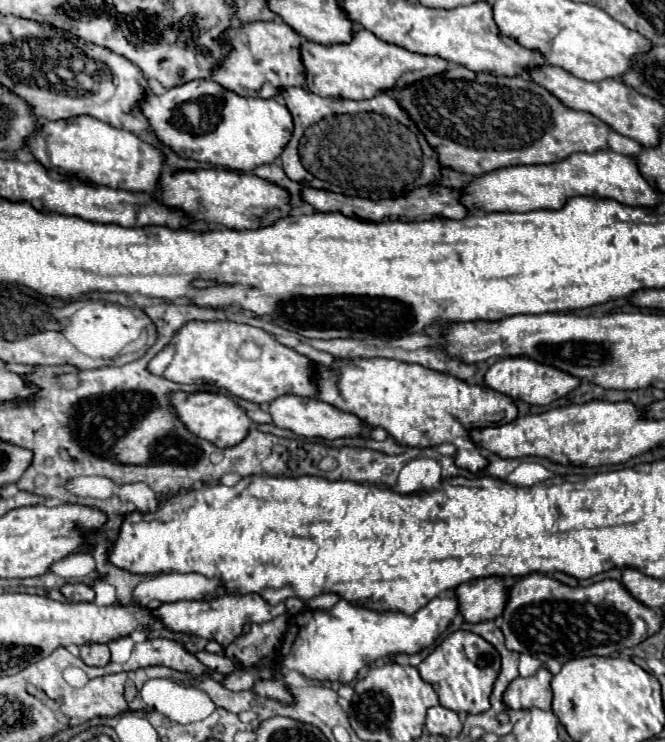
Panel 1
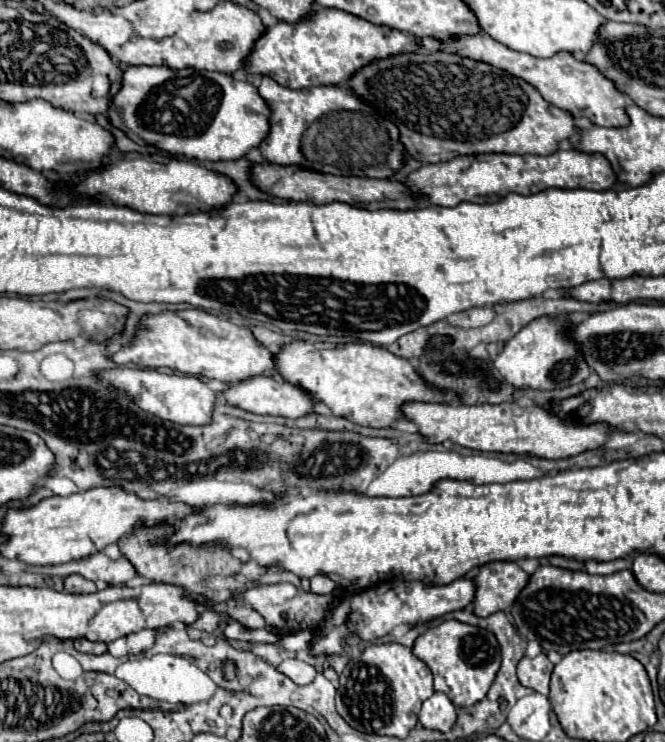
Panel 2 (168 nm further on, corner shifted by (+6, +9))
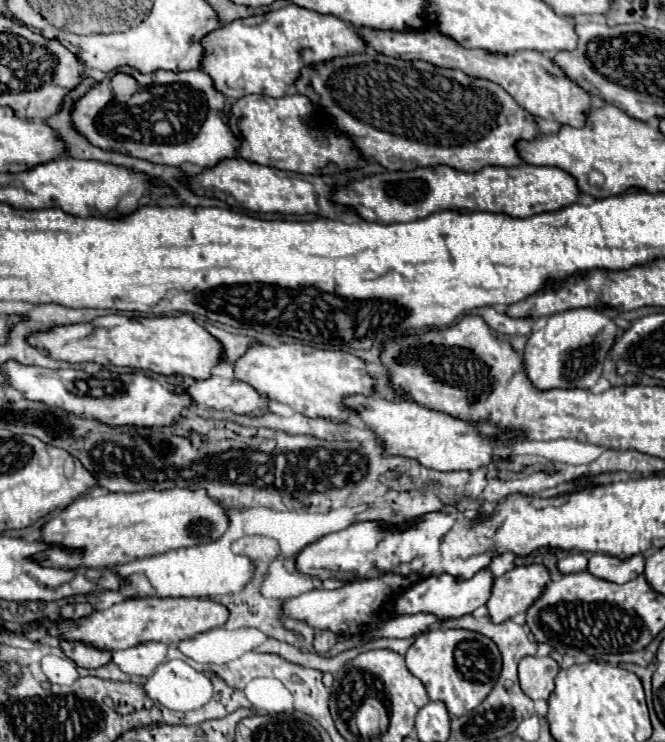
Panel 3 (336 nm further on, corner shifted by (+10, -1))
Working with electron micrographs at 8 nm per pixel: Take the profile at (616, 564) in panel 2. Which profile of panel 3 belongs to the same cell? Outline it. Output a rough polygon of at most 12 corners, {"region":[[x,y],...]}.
{"region":[[596,552],[588,572],[624,584],[644,572],[644,556]]}

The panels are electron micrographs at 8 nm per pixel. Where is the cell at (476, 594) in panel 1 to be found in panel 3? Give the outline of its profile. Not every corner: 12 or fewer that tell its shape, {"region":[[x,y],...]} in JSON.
{"region":[[544,564],[514,566],[488,600],[498,624],[526,612],[544,592]]}

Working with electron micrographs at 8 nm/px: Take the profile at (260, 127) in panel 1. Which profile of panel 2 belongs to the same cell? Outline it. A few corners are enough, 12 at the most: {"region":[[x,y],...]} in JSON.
{"region":[[130,66],[108,112],[136,144],[240,160],[270,134],[250,82]]}

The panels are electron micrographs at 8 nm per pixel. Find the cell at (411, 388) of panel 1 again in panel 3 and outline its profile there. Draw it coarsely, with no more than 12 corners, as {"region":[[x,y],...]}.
{"region":[[302,344],[248,346],[234,378],[312,418],[344,422],[372,394],[360,358]]}

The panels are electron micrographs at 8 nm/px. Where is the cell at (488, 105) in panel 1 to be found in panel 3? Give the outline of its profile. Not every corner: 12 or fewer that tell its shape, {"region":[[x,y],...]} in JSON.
{"region":[[374,52],[298,94],[386,170],[518,166],[532,114],[490,80]]}

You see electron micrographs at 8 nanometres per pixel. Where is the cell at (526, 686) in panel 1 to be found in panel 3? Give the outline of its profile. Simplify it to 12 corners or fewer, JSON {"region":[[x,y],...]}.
{"region":[[526,656],[520,686],[532,700],[548,700],[560,666],[554,658]]}

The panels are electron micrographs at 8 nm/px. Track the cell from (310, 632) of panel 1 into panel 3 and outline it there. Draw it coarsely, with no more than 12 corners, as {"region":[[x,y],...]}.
{"region":[[428,576],[396,598],[394,614],[458,618],[484,606],[494,576]]}

